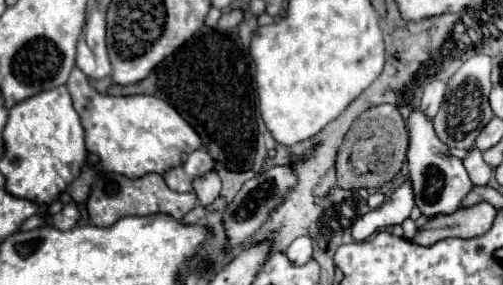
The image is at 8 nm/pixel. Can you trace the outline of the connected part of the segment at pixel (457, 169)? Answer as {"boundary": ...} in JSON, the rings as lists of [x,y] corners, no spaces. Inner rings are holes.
{"boundary":[[[413,111],[409,119],[409,177],[413,181],[415,191],[415,205],[421,209],[423,215],[437,215],[437,213],[453,213],[459,209],[461,199],[473,189],[473,183],[465,171],[463,161],[457,157],[447,155],[447,145],[439,141],[433,133],[433,123],[421,113]]]}

